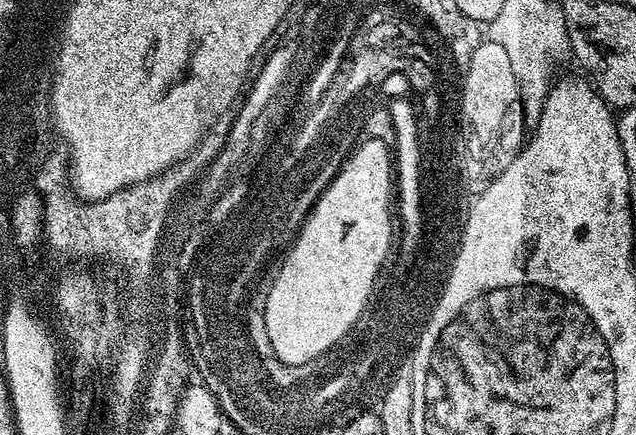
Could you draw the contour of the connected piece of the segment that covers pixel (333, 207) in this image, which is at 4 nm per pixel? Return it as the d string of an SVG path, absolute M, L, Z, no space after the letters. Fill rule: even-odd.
M366 140L347 156L335 180L322 188L269 289L265 326L273 353L286 366L314 364L327 339L335 339L335 331L359 315L369 276L375 274L378 259L383 259L385 221L393 219L387 211L390 201L392 148L385 141Z

